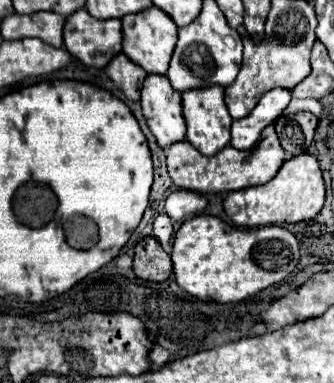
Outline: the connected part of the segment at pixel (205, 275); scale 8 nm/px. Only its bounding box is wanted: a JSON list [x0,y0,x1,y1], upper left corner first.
[172,215,300,303]

